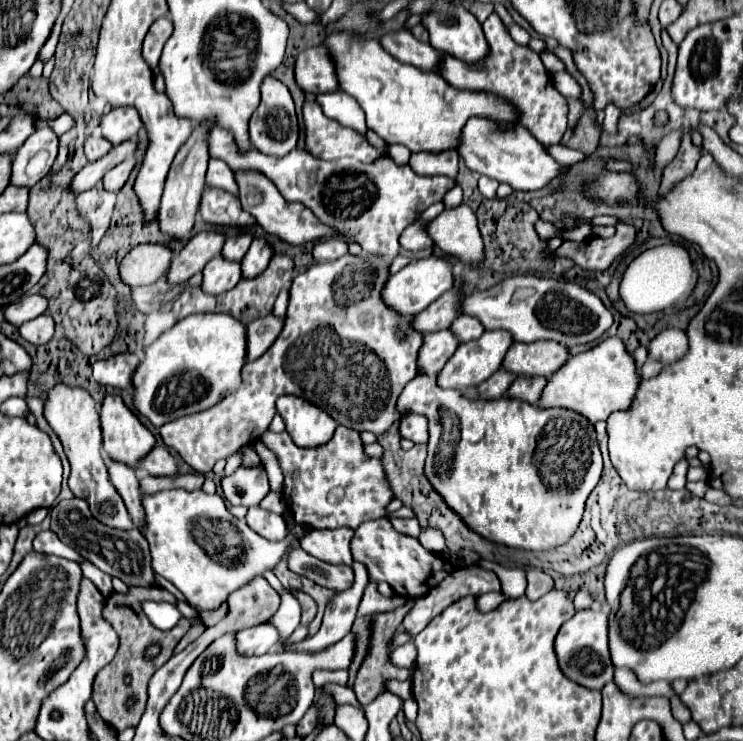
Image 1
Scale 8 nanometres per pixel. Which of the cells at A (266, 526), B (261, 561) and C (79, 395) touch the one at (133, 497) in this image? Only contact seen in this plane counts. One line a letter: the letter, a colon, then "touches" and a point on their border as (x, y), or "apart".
A: apart
B: touches (143, 510)
C: touches (119, 494)

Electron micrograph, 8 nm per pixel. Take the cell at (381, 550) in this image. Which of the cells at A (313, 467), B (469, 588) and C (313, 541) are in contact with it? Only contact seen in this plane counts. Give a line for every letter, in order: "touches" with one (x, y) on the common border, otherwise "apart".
A: touches (370, 520)
B: touches (437, 585)
C: touches (350, 546)

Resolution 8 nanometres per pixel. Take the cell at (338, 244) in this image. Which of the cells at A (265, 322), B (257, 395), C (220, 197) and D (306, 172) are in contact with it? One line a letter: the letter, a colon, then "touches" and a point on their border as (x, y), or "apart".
A: apart
B: touches (332, 259)
C: apart
D: touches (341, 236)

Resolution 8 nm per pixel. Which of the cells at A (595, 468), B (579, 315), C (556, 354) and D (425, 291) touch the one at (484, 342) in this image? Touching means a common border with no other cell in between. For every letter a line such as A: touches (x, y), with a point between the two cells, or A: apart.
A: touches (444, 387)
B: touches (503, 329)
C: touches (506, 353)
D: apart

